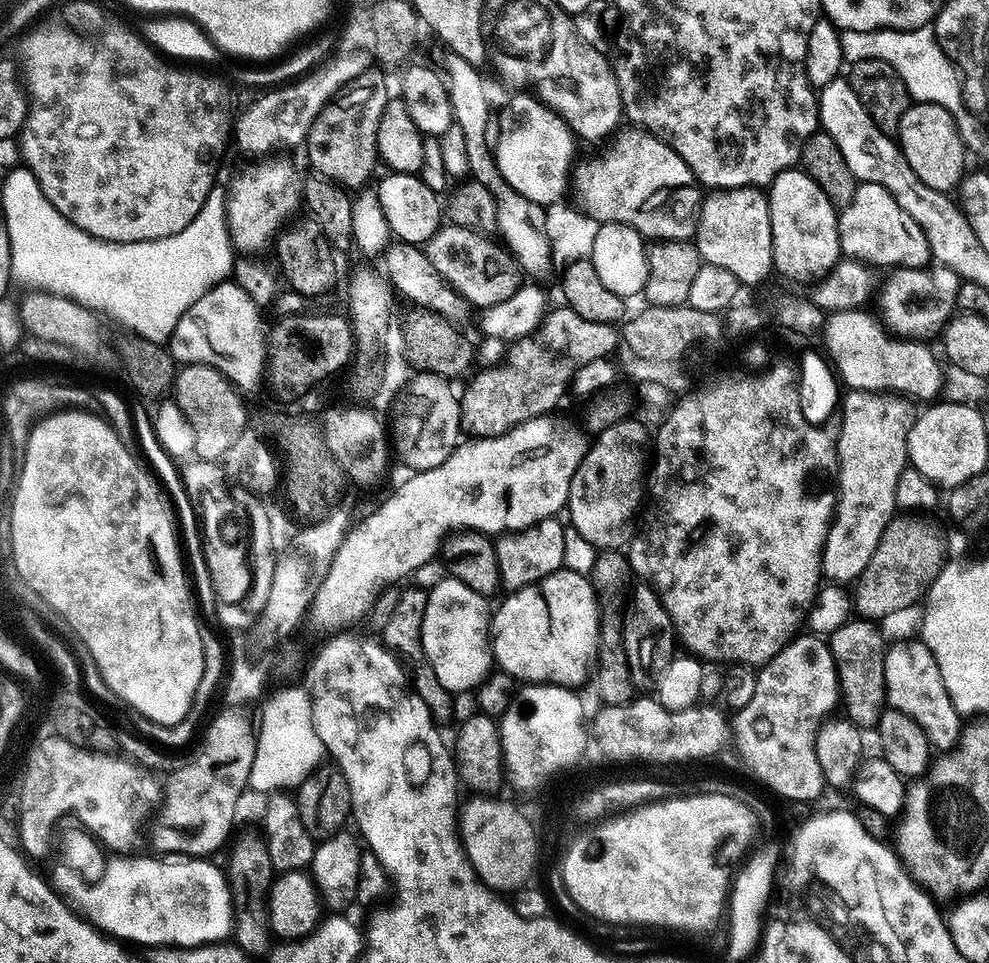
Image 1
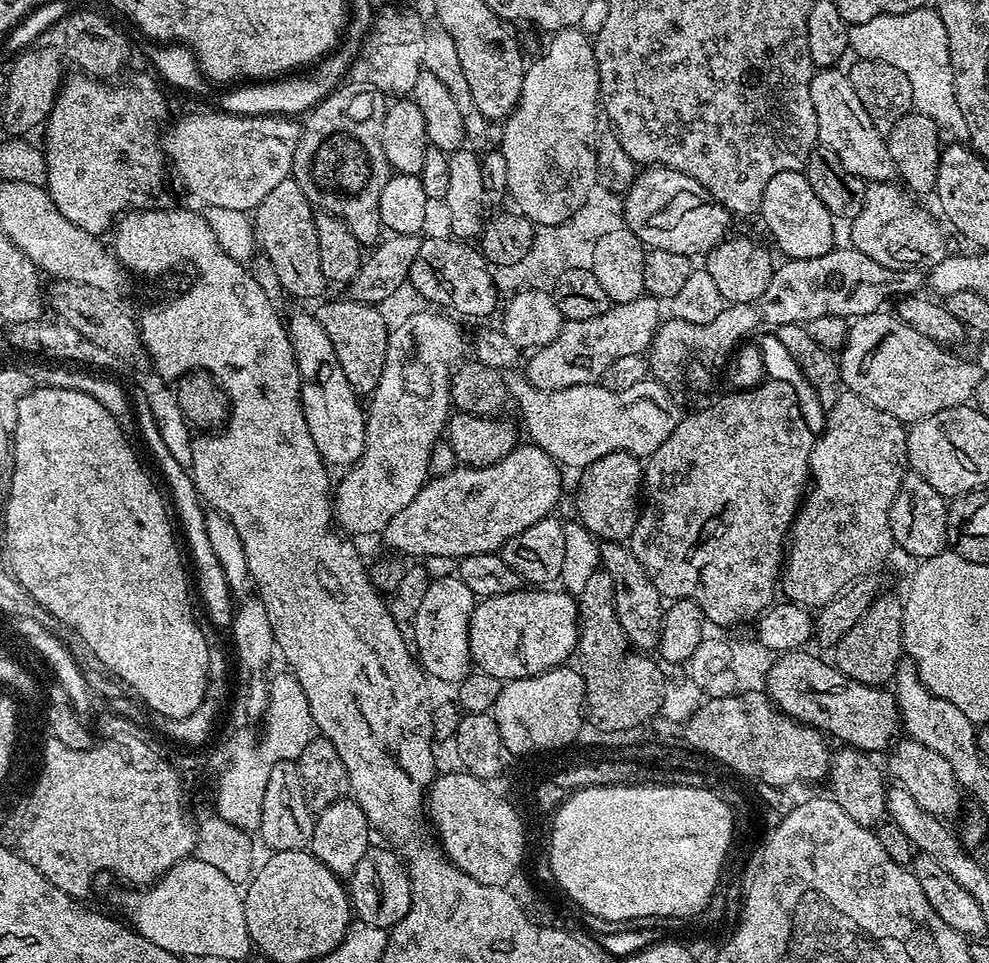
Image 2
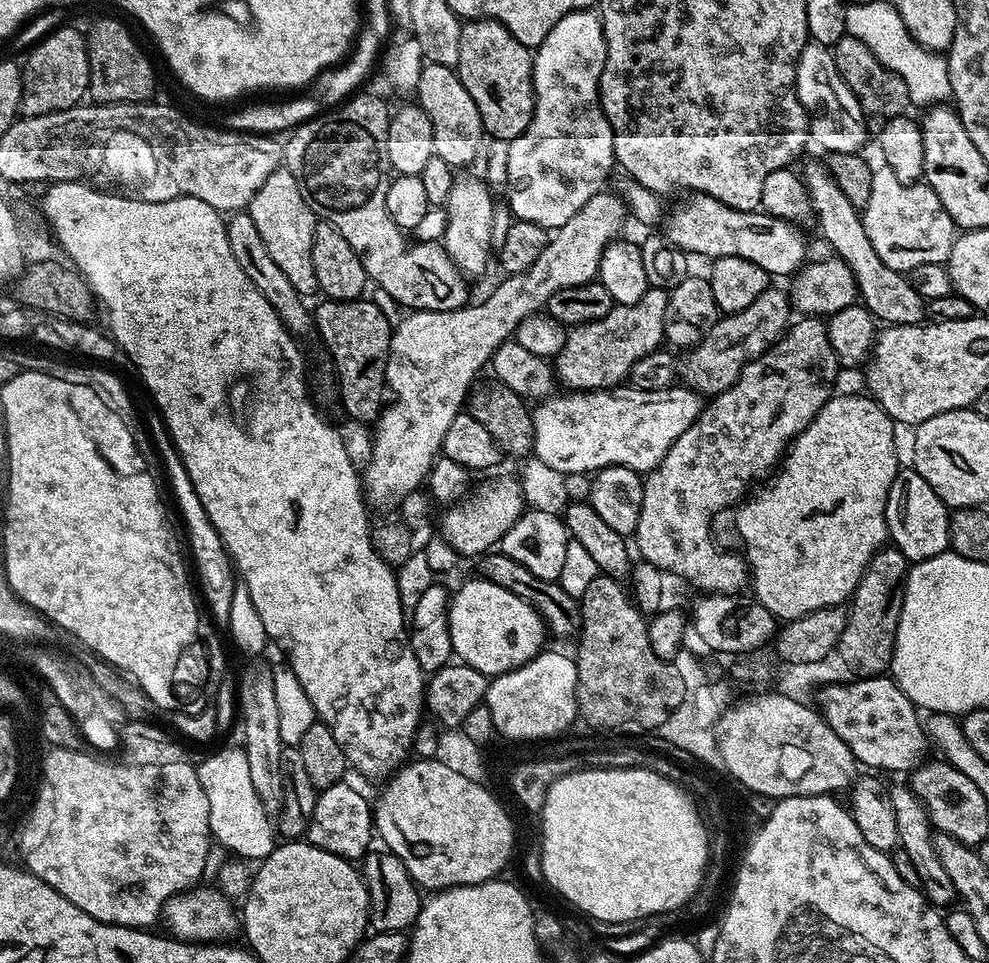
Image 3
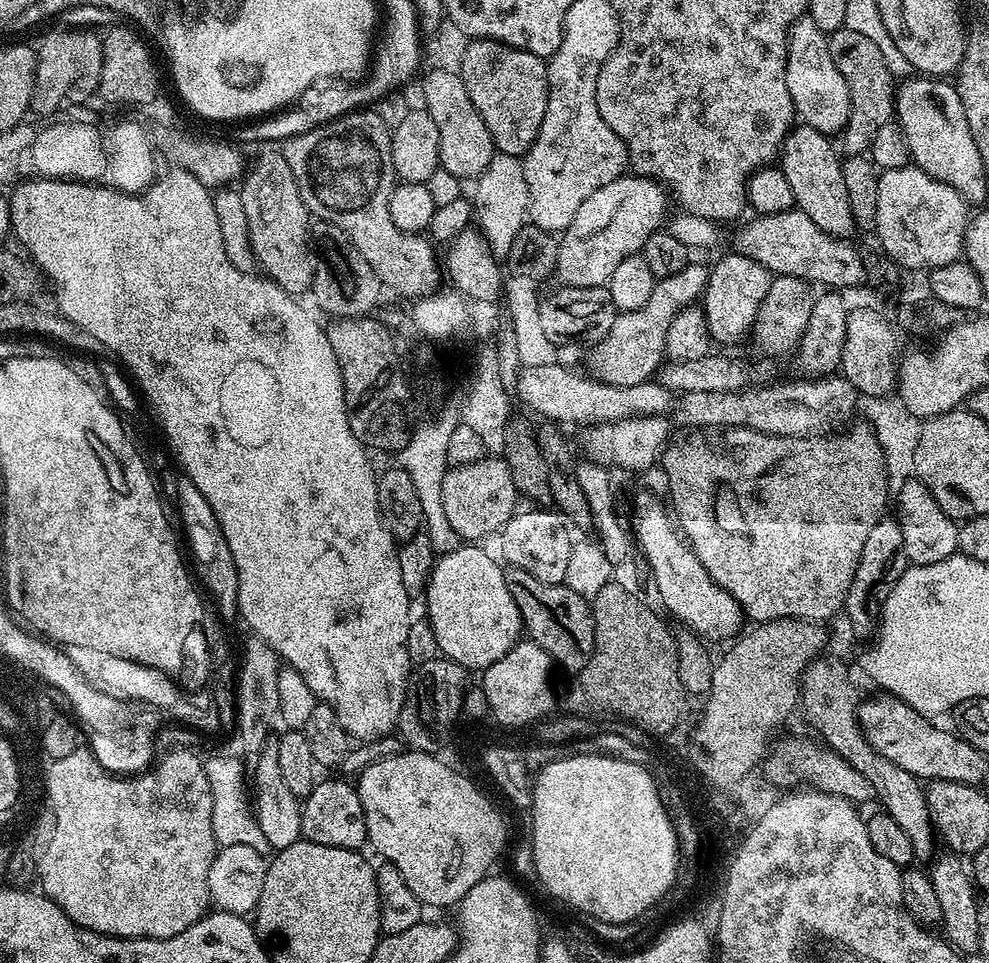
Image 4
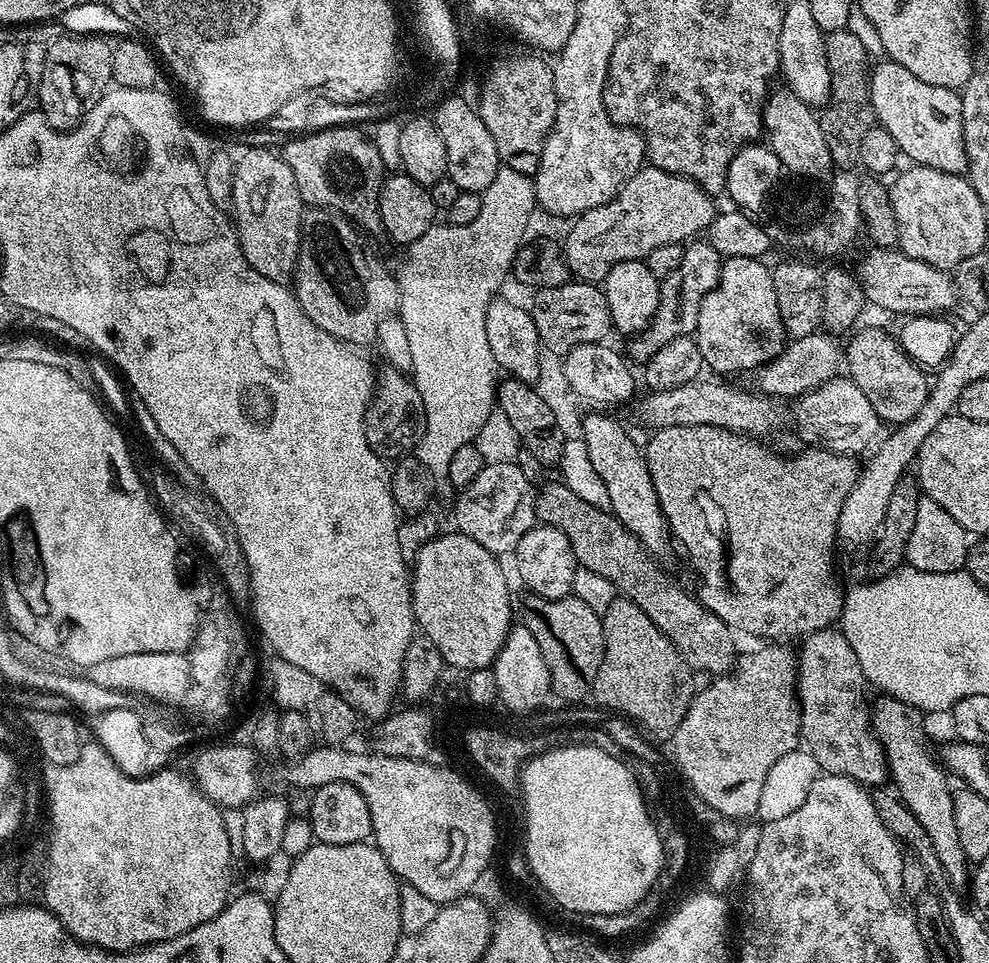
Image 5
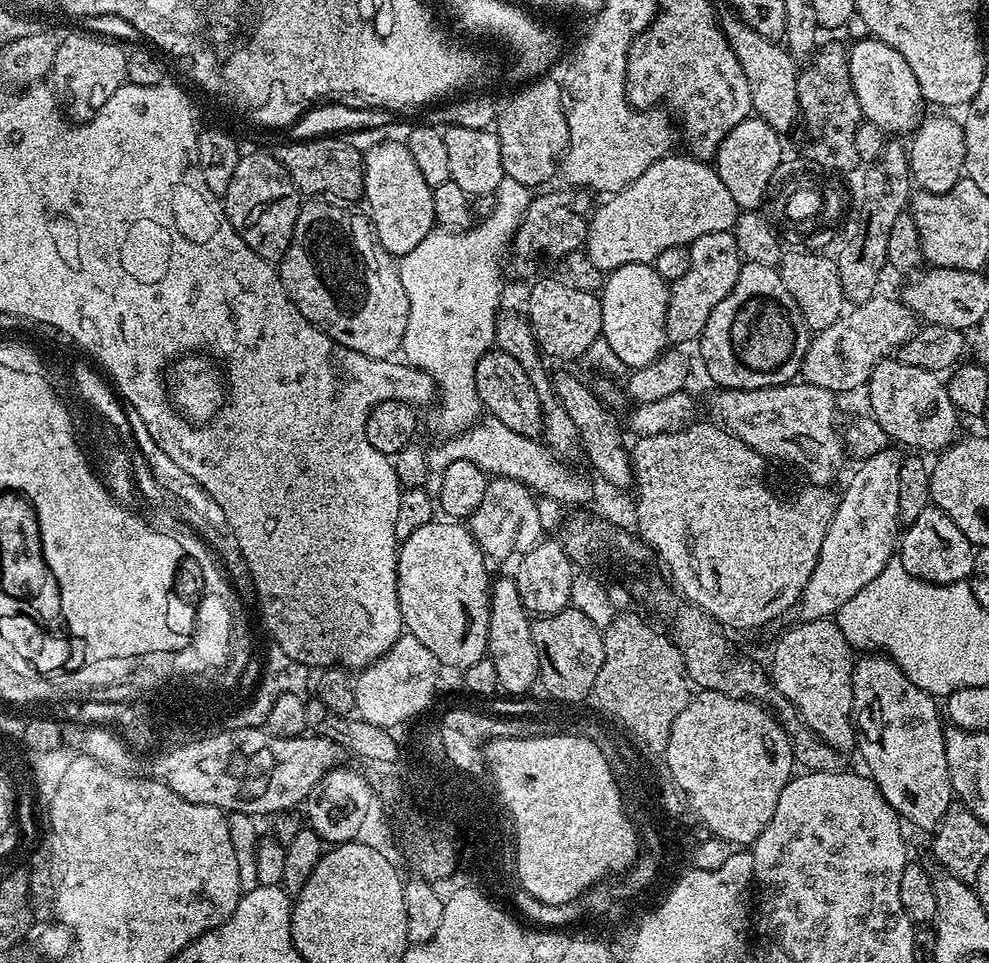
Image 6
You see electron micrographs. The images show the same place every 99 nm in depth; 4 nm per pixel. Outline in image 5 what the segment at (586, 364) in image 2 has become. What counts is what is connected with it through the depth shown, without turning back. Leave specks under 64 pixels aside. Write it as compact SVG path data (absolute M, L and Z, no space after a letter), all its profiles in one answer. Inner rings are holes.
M696 238L685 247L682 254L682 266L674 270L665 280L660 281L660 297L658 310L654 310L654 318L639 334L631 337L631 359L637 362L649 360L666 342L674 342L679 336L692 336L698 326L698 310L702 310L702 298L714 290L720 281L720 271L724 260L714 246L708 244L707 239Z

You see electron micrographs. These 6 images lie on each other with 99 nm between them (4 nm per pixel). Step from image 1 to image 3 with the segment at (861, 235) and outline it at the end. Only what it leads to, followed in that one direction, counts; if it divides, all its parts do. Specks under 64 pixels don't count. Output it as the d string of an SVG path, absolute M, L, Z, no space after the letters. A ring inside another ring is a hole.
M883 166L872 173L870 202L862 210L862 219L866 238L870 238L870 246L874 246L878 258L890 270L905 274L915 273L918 266L930 263L947 265L958 235L956 223L946 214L946 206L942 206L929 184L903 184L894 178L894 170Z

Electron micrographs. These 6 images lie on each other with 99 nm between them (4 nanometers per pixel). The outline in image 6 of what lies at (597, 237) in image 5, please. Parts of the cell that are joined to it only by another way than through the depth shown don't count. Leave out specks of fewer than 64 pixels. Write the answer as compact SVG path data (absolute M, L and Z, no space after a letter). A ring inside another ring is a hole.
M669 154L659 159L634 182L622 191L613 193L605 199L608 201L591 213L584 253L601 271L609 272L628 264L653 263L658 254L662 254L670 246L685 247L703 234L726 232L735 227L740 209L731 197L730 190L718 178L715 167L690 154L676 155Z

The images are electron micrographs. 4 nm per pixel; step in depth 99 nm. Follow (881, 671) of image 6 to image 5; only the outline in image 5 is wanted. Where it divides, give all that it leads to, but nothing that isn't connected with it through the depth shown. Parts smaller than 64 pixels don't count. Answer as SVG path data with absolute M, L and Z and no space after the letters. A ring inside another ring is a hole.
M881 695L879 699L870 708L872 732L884 748L891 787L910 810L910 814L918 818L922 830L930 834L934 854L938 854L938 862L942 862L943 879L949 880L953 889L960 890L963 884L965 887L969 883L970 864L968 856L962 850L962 842L958 842L958 826L954 826L952 792L948 788L949 773L937 757L936 760L932 757L932 752L928 749L928 740L920 725L921 713L892 696Z

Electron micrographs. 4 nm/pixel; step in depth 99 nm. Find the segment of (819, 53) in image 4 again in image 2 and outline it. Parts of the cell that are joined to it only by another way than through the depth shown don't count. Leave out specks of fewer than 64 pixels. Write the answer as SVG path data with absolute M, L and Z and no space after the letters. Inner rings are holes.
M836 68L817 71L810 82L810 98L818 114L819 143L834 150L850 174L861 176L865 182L892 182L897 179L885 133L879 132L874 122L870 122L870 114L862 110L862 102L858 102L858 94L854 94L843 71Z

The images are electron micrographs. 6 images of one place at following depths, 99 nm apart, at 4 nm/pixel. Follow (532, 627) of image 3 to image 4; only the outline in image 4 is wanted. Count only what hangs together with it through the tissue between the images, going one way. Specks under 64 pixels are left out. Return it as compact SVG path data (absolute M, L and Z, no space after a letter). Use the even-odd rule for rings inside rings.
M461 546L455 552L443 553L432 566L432 576L428 579L426 589L426 619L434 630L434 638L438 638L441 653L469 670L489 668L491 664L498 662L498 658L505 656L522 636L520 611L518 606L514 606L514 598L510 598L510 590L506 590L504 568L498 563L495 555L492 557L480 548L483 547Z

